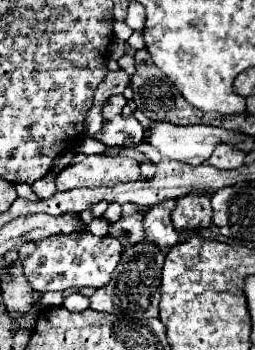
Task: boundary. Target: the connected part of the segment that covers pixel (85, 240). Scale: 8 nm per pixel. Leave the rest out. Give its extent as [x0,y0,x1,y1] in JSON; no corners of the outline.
[22,231,122,293]

